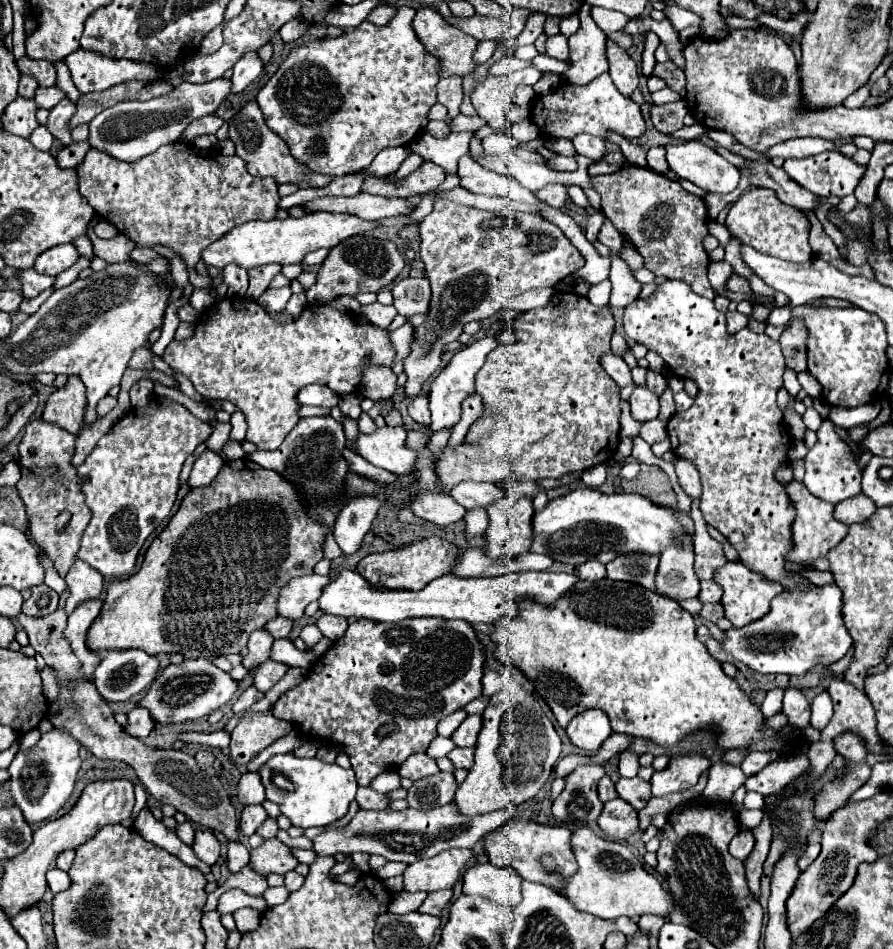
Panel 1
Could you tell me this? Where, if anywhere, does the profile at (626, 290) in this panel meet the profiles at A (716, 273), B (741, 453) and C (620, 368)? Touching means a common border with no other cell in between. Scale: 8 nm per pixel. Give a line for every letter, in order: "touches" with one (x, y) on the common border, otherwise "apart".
A: apart
B: touches (631, 301)
C: apart

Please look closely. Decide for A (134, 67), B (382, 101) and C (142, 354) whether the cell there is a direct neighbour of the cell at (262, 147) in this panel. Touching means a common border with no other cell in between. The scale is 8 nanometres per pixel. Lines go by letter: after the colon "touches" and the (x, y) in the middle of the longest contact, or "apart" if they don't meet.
A: apart
B: touches (287, 144)
C: apart

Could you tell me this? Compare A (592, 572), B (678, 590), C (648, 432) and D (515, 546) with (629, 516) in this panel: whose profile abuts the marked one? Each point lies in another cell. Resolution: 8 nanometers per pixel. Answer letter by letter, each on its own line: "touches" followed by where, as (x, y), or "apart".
A: touches (590, 560)
B: touches (667, 547)
C: apart
D: touches (532, 532)

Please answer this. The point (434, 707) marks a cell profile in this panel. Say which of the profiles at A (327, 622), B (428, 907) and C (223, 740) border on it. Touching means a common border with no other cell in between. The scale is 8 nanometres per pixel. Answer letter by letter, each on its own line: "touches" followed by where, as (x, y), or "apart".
A: touches (342, 636)
B: apart
C: apart

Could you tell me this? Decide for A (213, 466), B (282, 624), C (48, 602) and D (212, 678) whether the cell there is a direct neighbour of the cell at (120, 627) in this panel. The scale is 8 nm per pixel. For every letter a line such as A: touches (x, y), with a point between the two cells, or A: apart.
A: touches (211, 481)
B: touches (269, 621)
C: apart
D: touches (198, 658)

